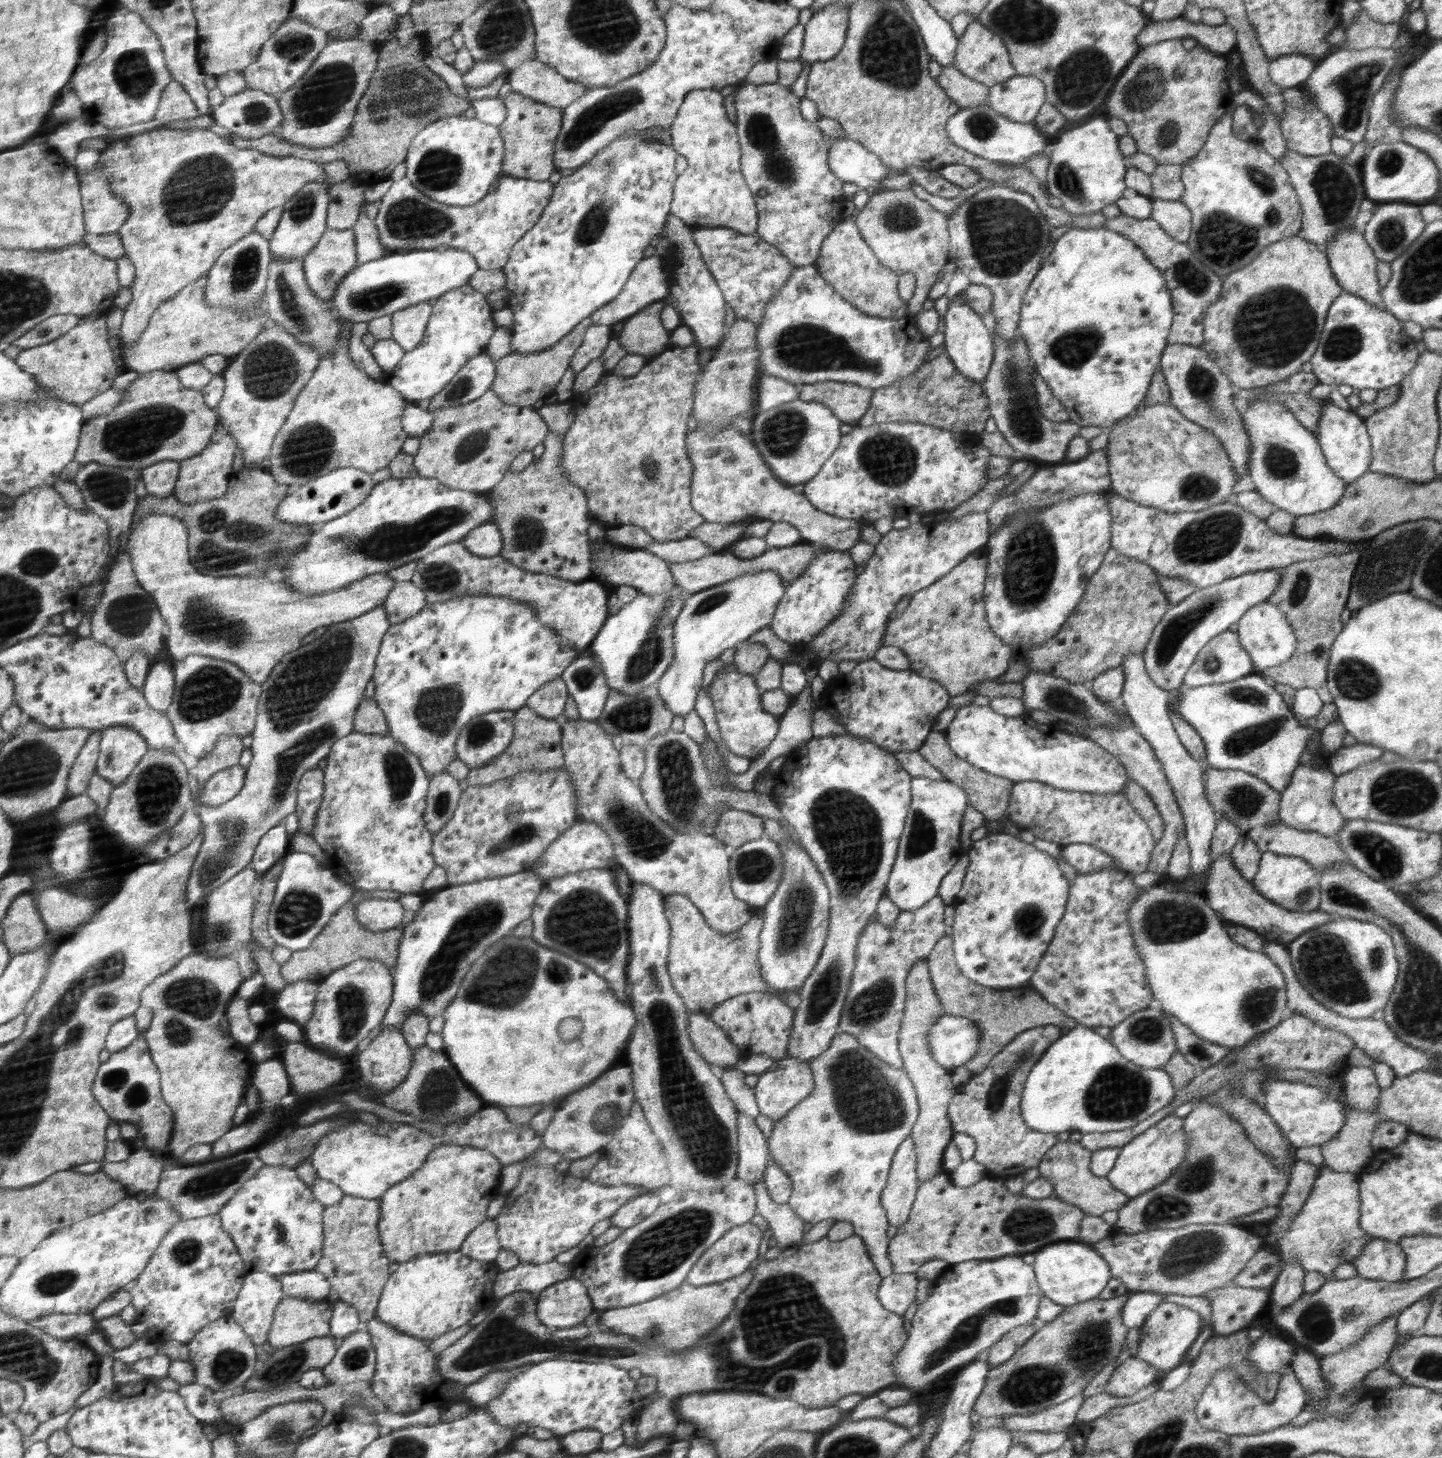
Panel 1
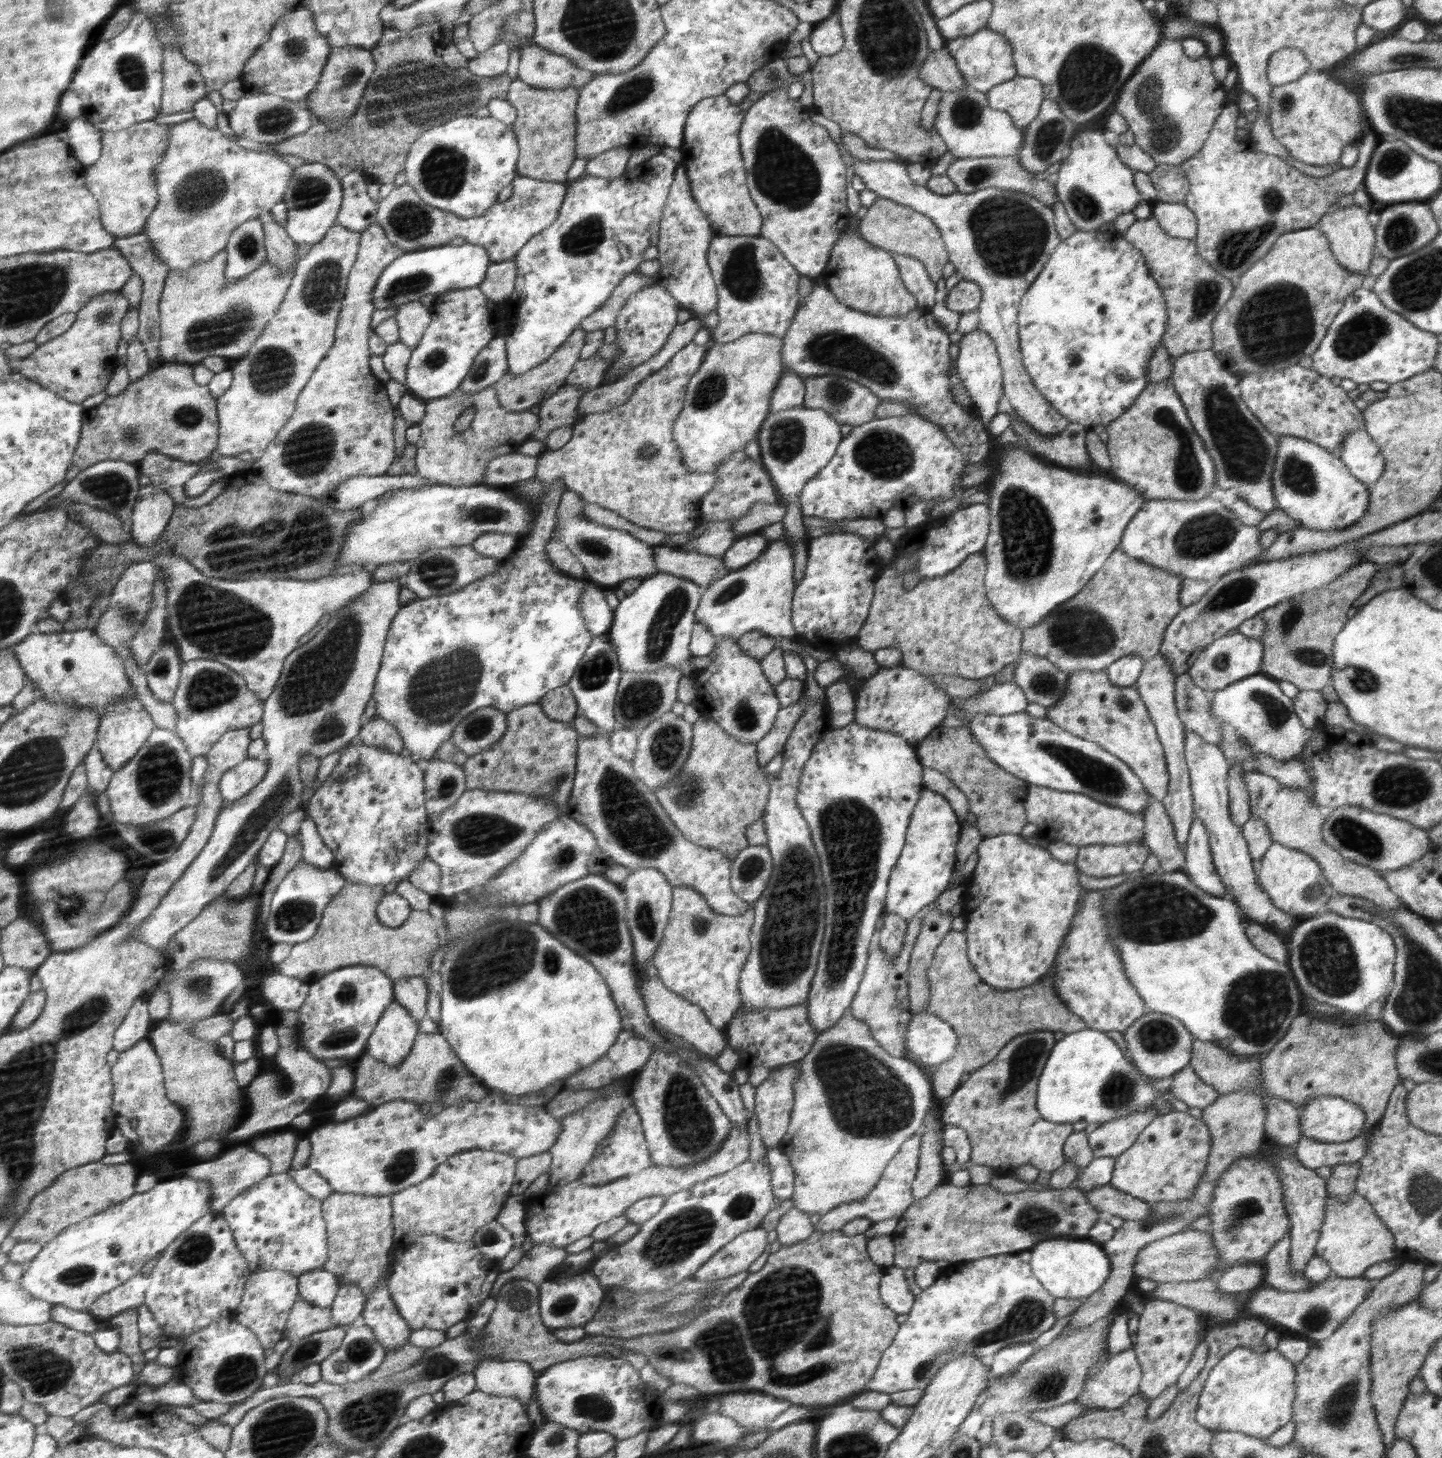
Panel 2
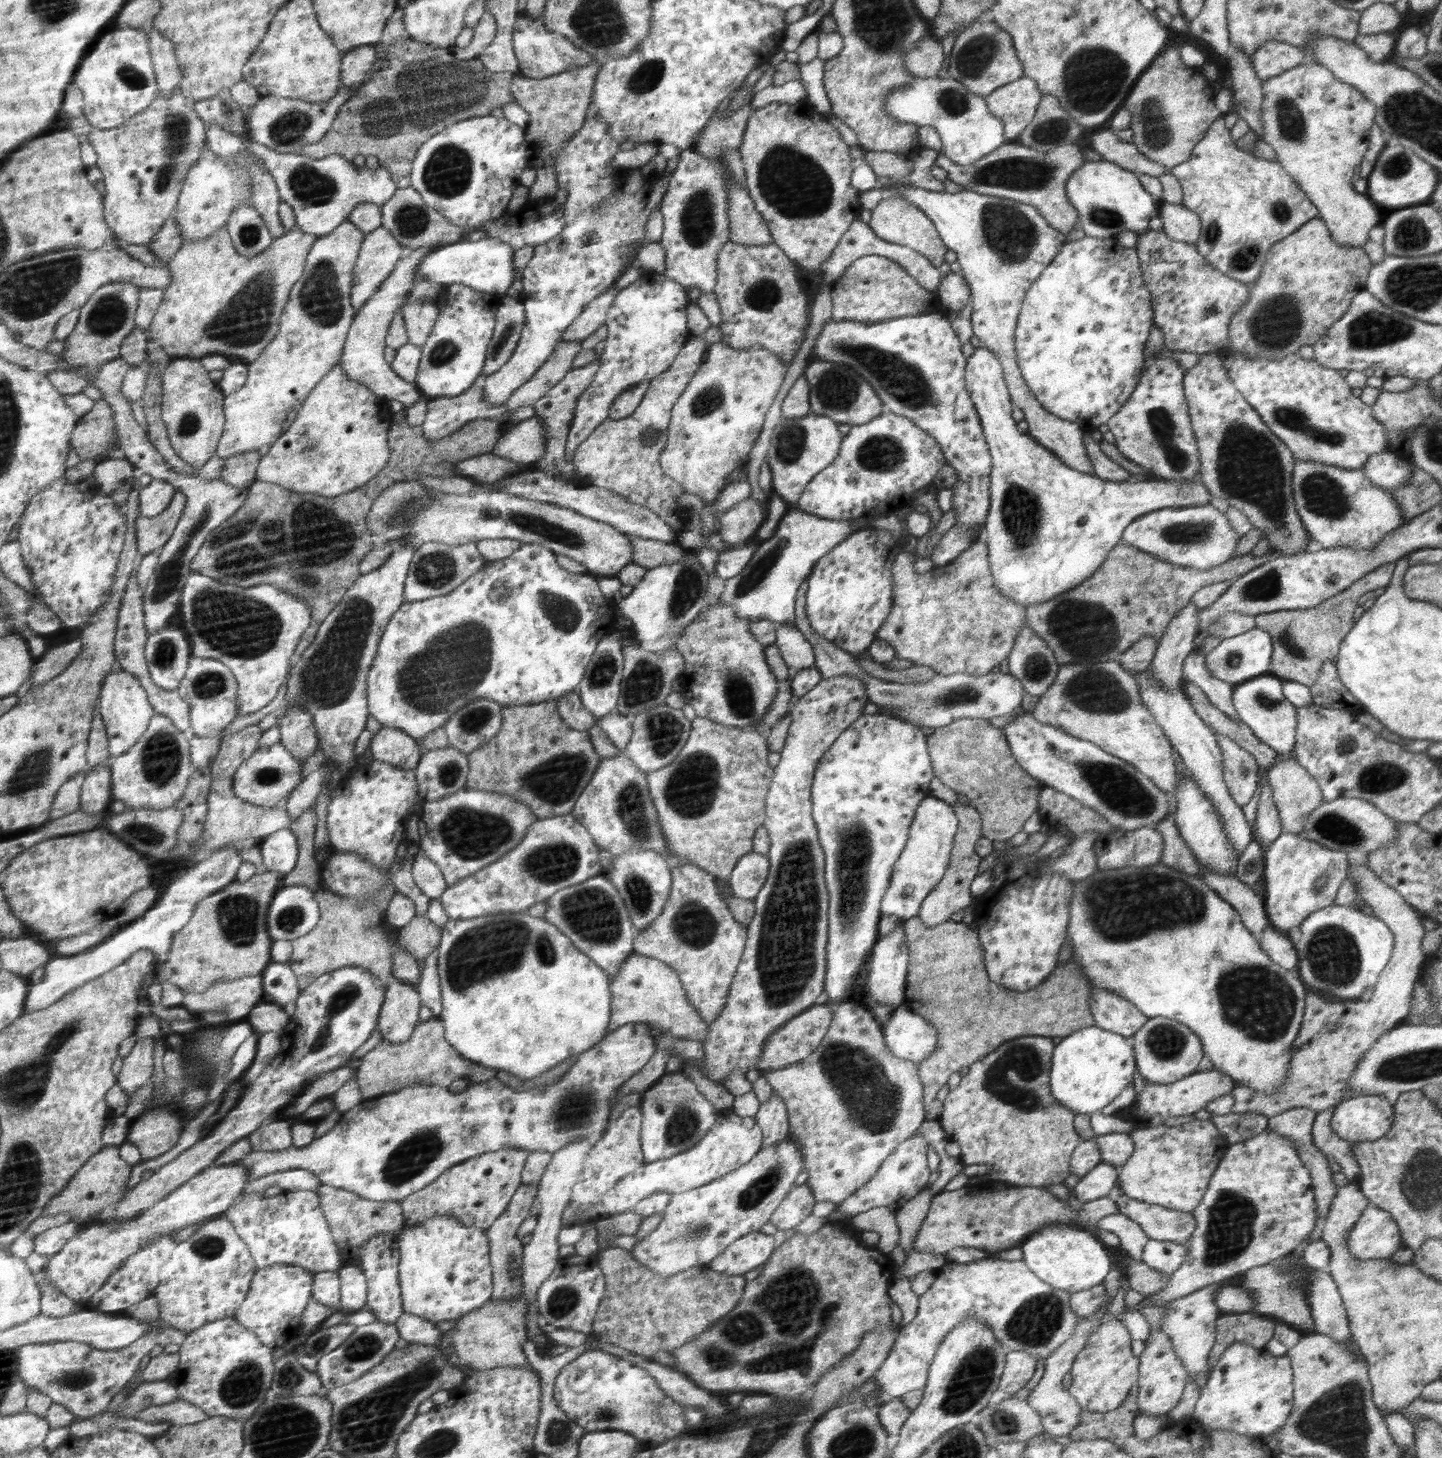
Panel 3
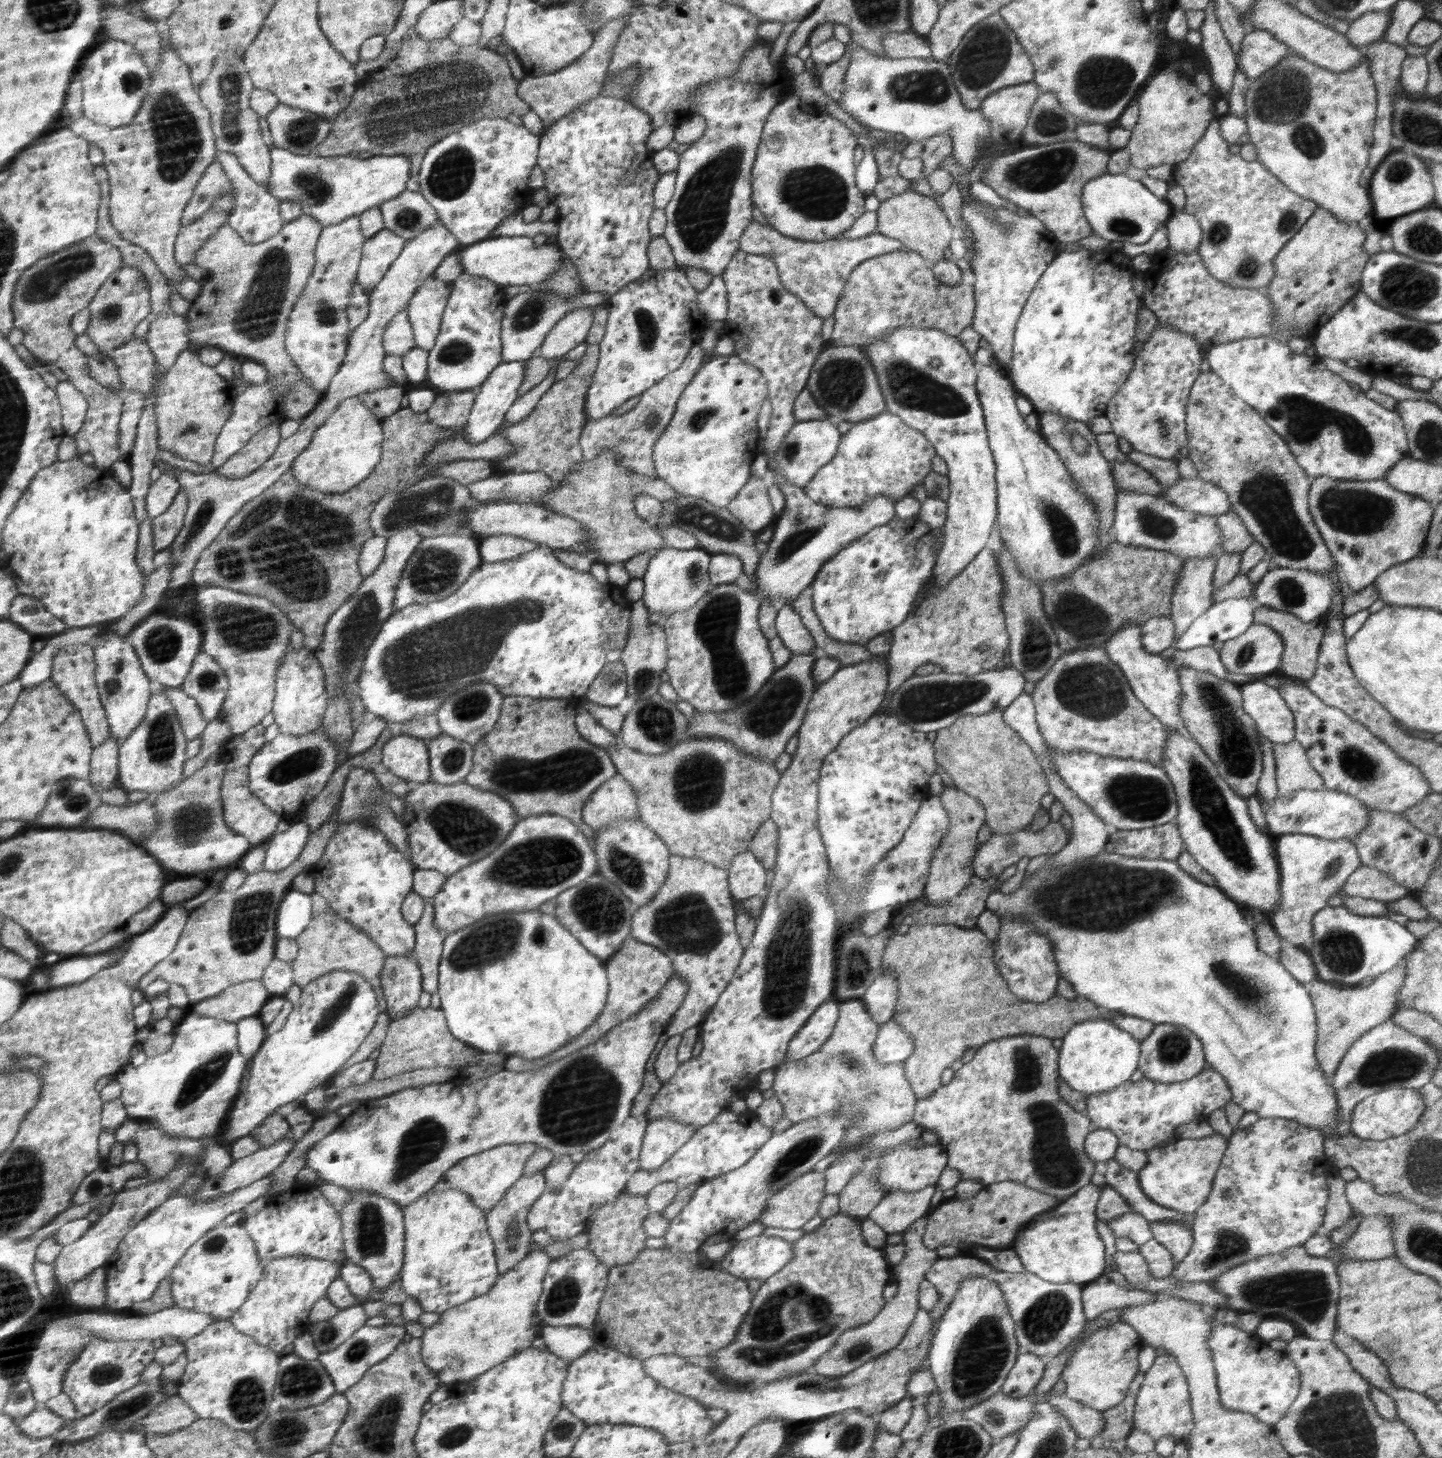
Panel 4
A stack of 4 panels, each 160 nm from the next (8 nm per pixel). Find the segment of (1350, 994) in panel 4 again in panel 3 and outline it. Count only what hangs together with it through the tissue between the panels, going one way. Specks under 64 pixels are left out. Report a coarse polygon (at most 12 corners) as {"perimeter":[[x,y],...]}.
{"perimeter":[[1366,866],[1357,898],[1394,935],[1369,1001],[1308,989],[1283,1089],[1236,1083],[1231,1112],[1322,1112],[1404,1021],[1423,916]]}

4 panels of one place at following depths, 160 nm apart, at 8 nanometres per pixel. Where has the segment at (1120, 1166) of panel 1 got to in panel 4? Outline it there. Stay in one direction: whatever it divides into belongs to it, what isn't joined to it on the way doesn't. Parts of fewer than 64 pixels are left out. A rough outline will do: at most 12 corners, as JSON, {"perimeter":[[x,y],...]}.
{"perimeter":[[1170,1139],[1137,1172],[1157,1204],[1194,1214],[1227,1140]]}

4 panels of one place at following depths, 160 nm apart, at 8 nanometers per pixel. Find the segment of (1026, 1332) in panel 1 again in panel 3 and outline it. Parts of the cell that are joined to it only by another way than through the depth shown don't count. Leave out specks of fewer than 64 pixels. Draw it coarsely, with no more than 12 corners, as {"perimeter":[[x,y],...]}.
{"perimeter":[[1008,1352],[998,1390],[1021,1392],[1036,1370],[1037,1357]]}

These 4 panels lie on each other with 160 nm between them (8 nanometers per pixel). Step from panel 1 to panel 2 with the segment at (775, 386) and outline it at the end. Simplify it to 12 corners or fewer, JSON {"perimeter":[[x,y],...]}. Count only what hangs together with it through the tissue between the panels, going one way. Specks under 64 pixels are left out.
{"perimeter":[[786,373],[770,413],[804,406],[805,378]]}

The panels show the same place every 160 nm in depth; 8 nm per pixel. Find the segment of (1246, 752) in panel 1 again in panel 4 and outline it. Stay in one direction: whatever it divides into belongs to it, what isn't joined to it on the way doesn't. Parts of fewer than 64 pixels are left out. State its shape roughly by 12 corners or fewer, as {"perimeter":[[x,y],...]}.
{"perimeter":[[1264,681],[1240,685],[1242,709],[1258,733],[1288,744],[1295,719]]}

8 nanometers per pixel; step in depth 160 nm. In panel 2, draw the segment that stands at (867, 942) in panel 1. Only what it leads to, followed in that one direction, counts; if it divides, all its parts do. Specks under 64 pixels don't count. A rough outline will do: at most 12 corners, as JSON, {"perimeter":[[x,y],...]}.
{"perimeter":[[967,883],[945,889],[907,920],[891,961],[876,945],[851,1015],[885,1052],[906,1056],[910,955],[925,916],[963,904]]}

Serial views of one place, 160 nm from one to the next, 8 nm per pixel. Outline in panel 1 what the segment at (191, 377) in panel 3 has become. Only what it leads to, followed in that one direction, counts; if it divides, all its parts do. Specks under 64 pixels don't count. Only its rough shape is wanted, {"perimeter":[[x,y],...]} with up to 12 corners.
{"perimeter":[[178,370],[143,373],[88,420],[77,462],[140,474],[201,455],[221,426]]}

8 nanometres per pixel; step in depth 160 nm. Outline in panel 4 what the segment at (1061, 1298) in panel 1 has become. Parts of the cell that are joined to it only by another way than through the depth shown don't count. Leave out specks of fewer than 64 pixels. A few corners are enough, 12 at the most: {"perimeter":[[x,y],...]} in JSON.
{"perimeter":[[1089,1184],[1034,1217],[1012,1245],[1052,1283],[1106,1268]]}

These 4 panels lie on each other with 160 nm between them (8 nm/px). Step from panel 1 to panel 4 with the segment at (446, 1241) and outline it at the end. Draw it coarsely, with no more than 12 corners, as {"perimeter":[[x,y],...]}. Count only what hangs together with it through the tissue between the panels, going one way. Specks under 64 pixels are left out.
{"perimeter":[[534,1143],[461,1160],[432,1191],[462,1191],[486,1214],[523,1176]]}

